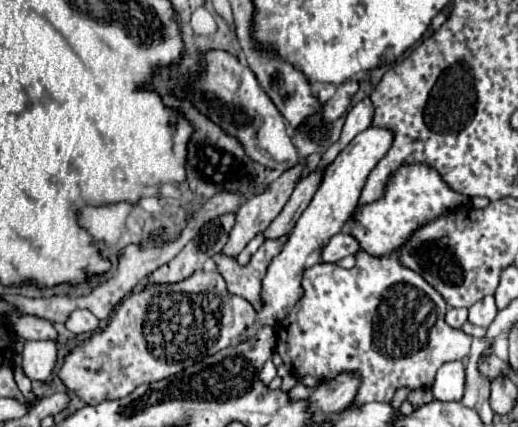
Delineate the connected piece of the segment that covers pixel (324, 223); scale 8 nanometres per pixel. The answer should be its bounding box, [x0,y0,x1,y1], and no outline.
[240,126,394,342]

